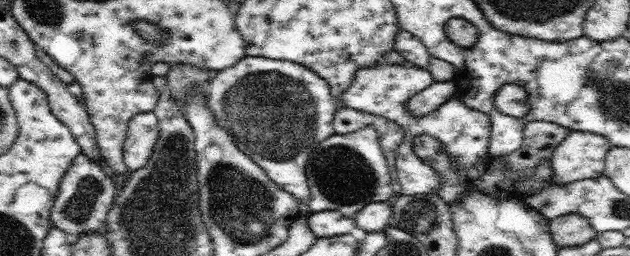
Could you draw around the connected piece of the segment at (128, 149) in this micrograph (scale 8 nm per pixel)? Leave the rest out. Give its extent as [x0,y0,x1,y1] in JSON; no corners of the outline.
[123,113,159,172]

